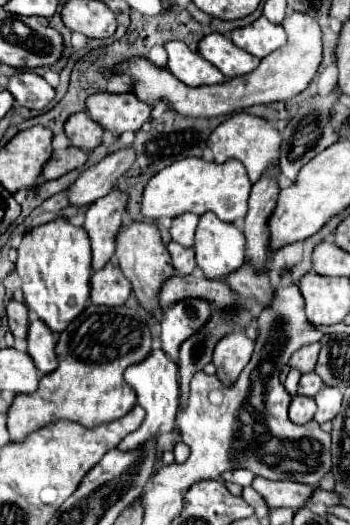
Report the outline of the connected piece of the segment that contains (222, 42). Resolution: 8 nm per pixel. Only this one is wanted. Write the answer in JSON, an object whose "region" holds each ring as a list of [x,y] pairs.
{"region":[[[218,32],[208,34],[200,42],[198,52],[212,66],[216,66],[226,78],[236,78],[236,76],[248,74],[260,64],[260,58],[254,58],[252,54],[238,50],[238,46],[234,46],[234,42],[230,42],[230,38],[222,36]]]}

